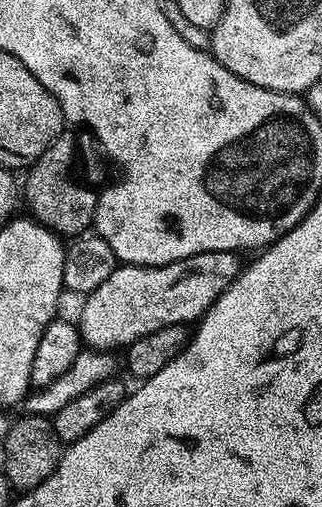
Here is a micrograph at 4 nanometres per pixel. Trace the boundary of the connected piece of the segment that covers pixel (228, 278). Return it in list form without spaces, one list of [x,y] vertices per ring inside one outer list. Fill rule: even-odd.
[[[215,250],[165,266],[117,265],[116,270],[110,272],[110,280],[83,299],[84,307],[78,317],[83,345],[93,350],[116,352],[119,346],[127,348],[134,340],[158,332],[158,328],[195,323],[240,275],[242,262],[236,258],[239,257],[233,251]]]

